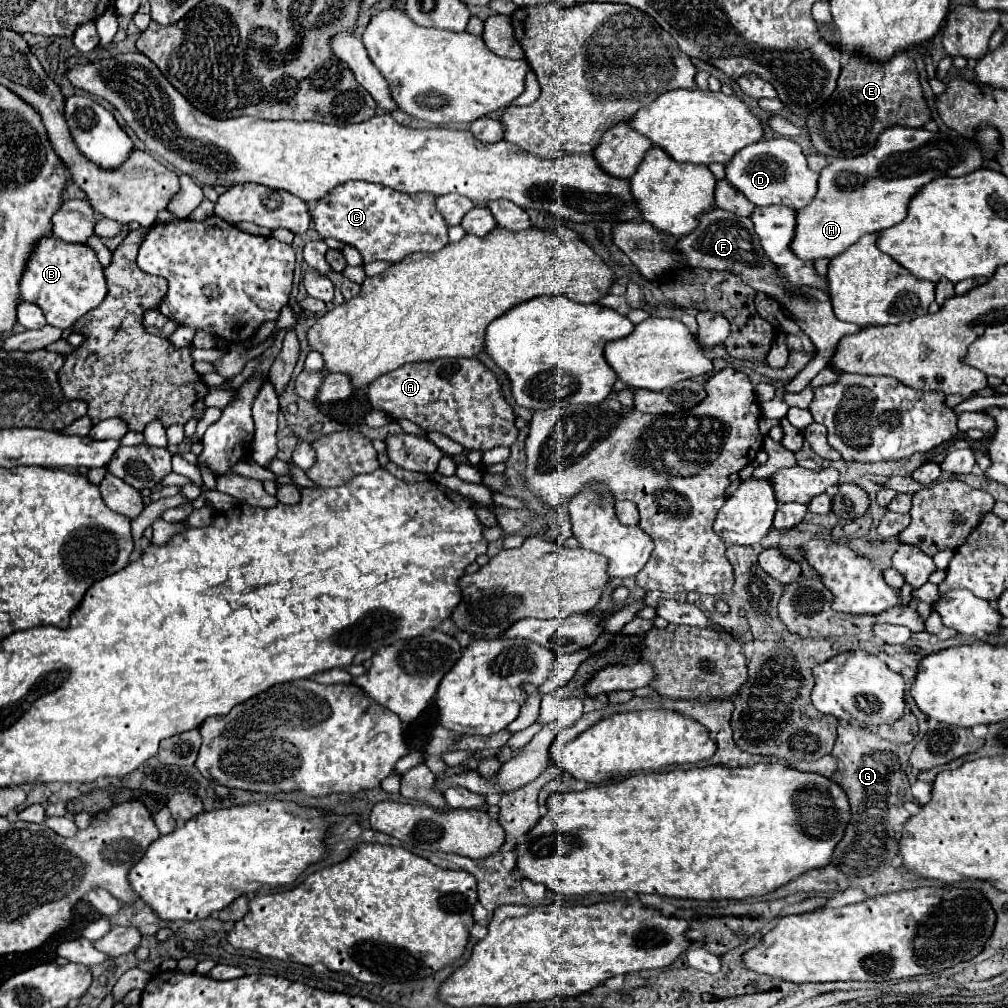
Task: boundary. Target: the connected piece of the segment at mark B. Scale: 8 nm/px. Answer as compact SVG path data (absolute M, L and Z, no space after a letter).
M45 237L37 243L31 257L21 279L21 301L35 301L49 325L69 329L79 317L103 301L107 293L103 267L89 245L69 245L57 237Z

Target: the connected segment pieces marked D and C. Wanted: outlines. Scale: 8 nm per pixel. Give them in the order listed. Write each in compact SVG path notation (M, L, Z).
M769 139L759 141L753 145L747 145L739 151L739 155L733 155L733 159L725 165L727 181L737 187L753 205L785 205L791 209L801 209L809 199L815 197L817 191L817 179L819 173L813 173L807 167L807 159L801 151L801 147L791 139Z
M349 181L339 185L317 203L311 217L323 237L353 245L361 253L363 263L379 259L397 263L411 253L439 251L449 243L445 221L435 209L435 195L405 195L377 183Z

